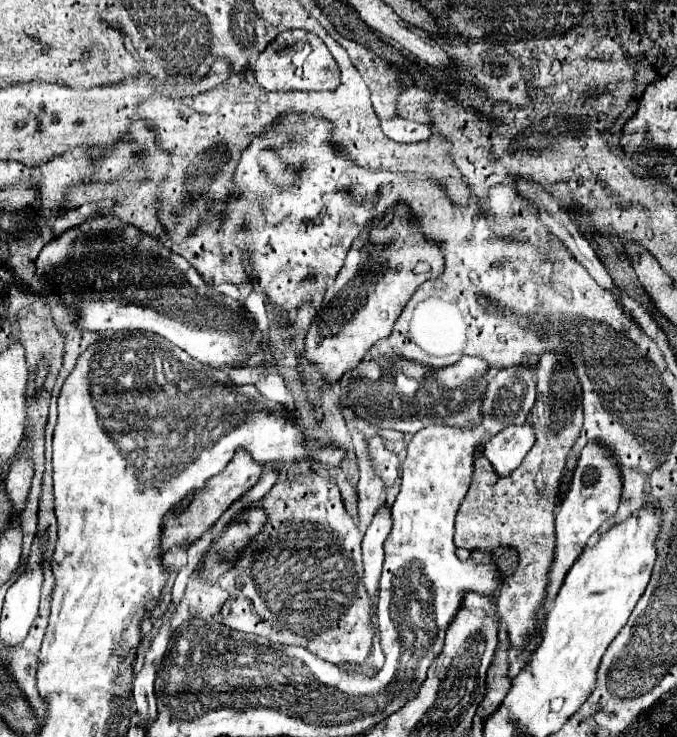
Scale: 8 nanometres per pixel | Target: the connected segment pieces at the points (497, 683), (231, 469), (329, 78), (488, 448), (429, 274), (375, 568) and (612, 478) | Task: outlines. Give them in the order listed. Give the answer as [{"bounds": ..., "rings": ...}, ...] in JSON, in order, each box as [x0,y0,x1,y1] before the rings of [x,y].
[{"bounds":[479,646,511,720],"rings":[[[499,646],[495,650],[495,658],[493,664],[489,668],[487,674],[487,694],[481,702],[479,714],[483,716],[483,720],[497,710],[499,702],[503,702],[503,696],[507,694],[507,688],[511,686],[511,678],[507,676],[509,672],[509,646]]]},{"bounds":[163,448,263,550],"rings":[[[239,448],[235,452],[235,456],[231,458],[231,462],[225,466],[223,472],[219,472],[217,476],[213,476],[193,498],[193,502],[189,504],[189,508],[179,516],[175,518],[175,514],[167,514],[165,518],[165,528],[163,528],[163,550],[171,550],[175,544],[183,542],[183,544],[191,544],[193,540],[197,540],[205,530],[209,530],[217,520],[219,516],[237,500],[241,498],[249,488],[253,488],[257,484],[257,480],[261,478],[261,472],[263,472],[263,464],[255,462],[251,458],[251,454],[243,448]]]},{"bounds":[247,30,339,90],"rings":[[[285,30],[285,32],[281,32],[259,54],[257,64],[253,68],[249,68],[247,72],[251,72],[255,82],[259,86],[263,86],[265,90],[333,90],[339,84],[339,68],[337,68],[333,56],[329,54],[323,40],[319,40],[315,34],[311,34],[307,30]]]},{"bounds":[483,424,535,478],"rings":[[[529,424],[507,426],[483,444],[483,452],[489,458],[495,472],[505,478],[521,464],[525,454],[531,450],[533,442],[535,434]]]},{"bounds":[303,208,443,388],"rings":[[[391,208],[385,218],[375,220],[365,230],[365,240],[351,248],[343,270],[335,284],[327,288],[323,306],[305,336],[303,358],[317,366],[323,388],[339,382],[345,372],[351,372],[363,360],[377,340],[387,338],[415,288],[441,272],[443,254],[439,246],[417,232],[403,208]]]},{"bounds":[363,506,391,594],"rings":[[[389,506],[379,508],[371,526],[363,538],[363,564],[365,564],[365,588],[369,594],[375,594],[379,586],[381,566],[383,566],[383,542],[391,532],[391,510]]]},{"bounds":[537,442,621,622],"rings":[[[589,442],[579,458],[579,464],[573,472],[573,482],[571,490],[567,492],[565,500],[559,506],[557,520],[555,520],[555,534],[557,534],[557,544],[555,544],[555,558],[551,562],[551,574],[549,574],[549,584],[547,584],[547,594],[543,600],[543,606],[537,614],[537,620],[541,622],[551,606],[551,600],[557,596],[563,578],[567,570],[573,566],[573,562],[579,558],[583,548],[587,546],[587,540],[607,522],[615,516],[617,506],[619,506],[619,494],[621,494],[621,478],[619,478],[619,468],[611,454],[599,444]]]}]

